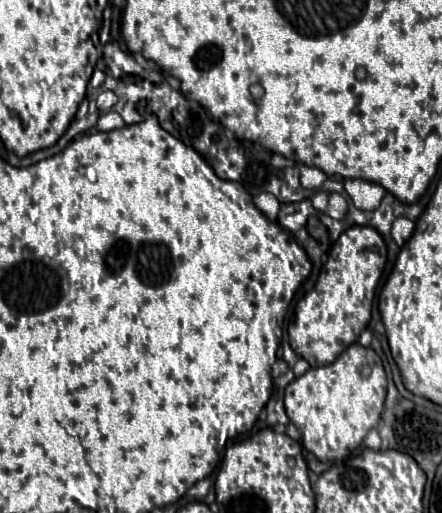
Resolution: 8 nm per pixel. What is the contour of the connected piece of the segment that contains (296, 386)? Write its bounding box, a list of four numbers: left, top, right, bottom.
[285,344,387,462]

